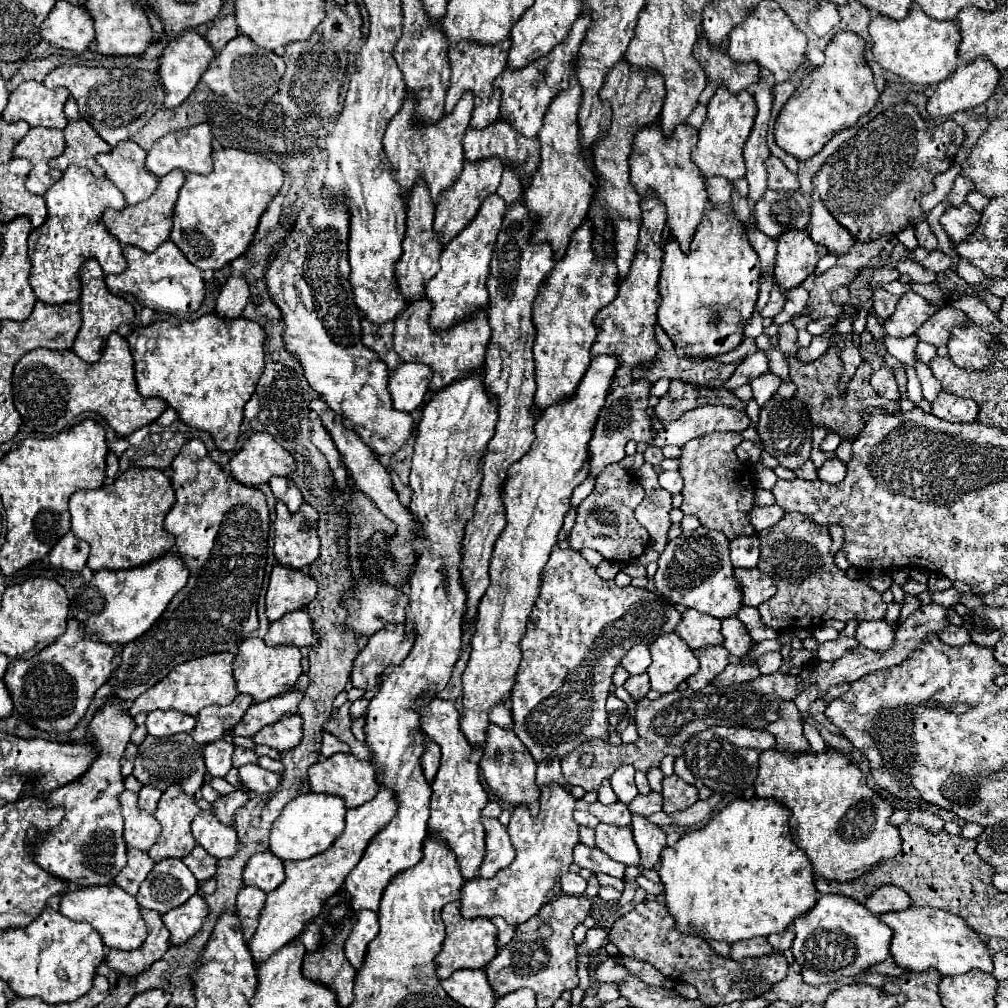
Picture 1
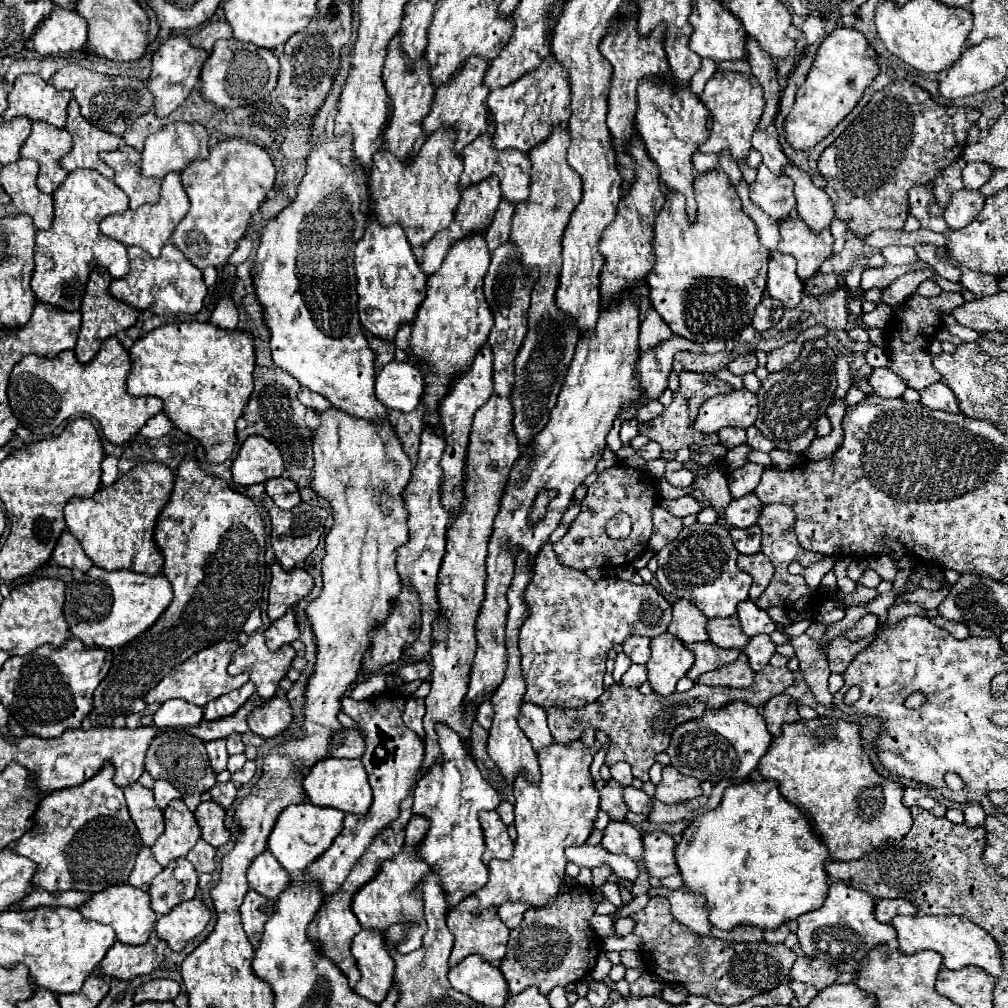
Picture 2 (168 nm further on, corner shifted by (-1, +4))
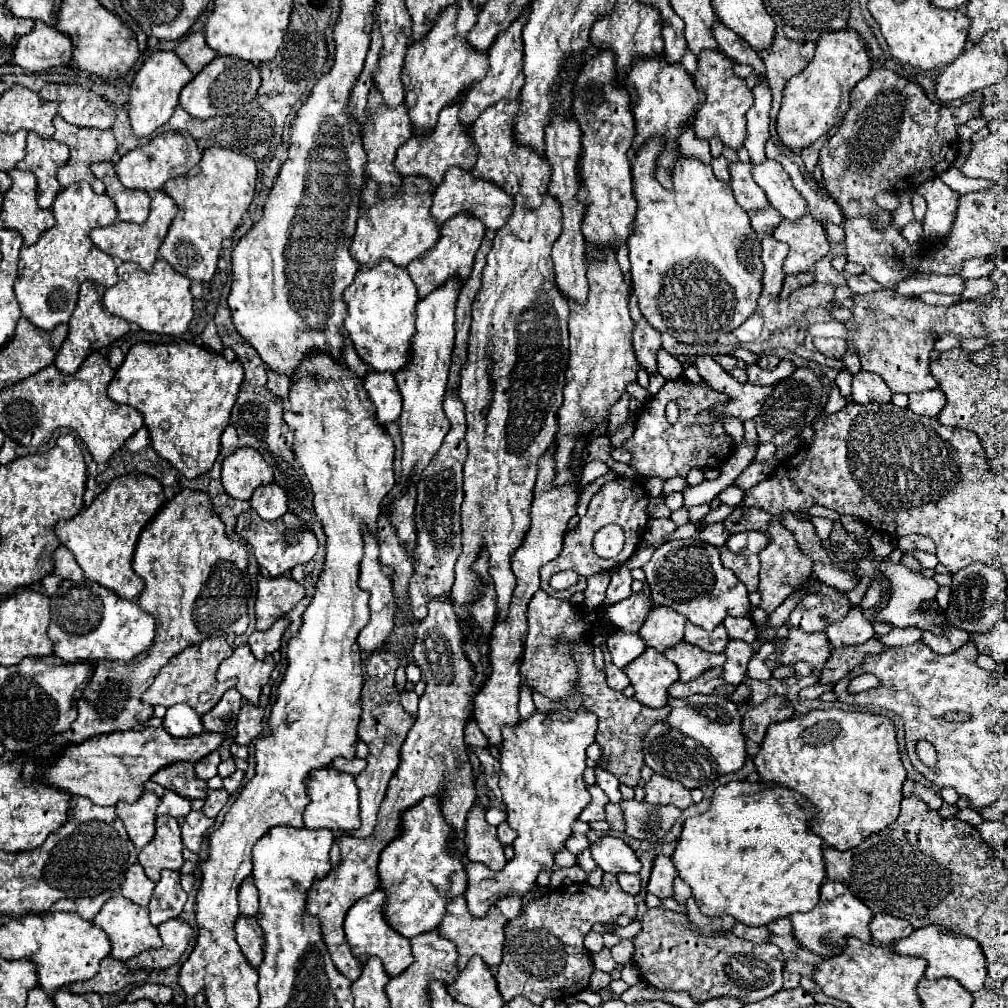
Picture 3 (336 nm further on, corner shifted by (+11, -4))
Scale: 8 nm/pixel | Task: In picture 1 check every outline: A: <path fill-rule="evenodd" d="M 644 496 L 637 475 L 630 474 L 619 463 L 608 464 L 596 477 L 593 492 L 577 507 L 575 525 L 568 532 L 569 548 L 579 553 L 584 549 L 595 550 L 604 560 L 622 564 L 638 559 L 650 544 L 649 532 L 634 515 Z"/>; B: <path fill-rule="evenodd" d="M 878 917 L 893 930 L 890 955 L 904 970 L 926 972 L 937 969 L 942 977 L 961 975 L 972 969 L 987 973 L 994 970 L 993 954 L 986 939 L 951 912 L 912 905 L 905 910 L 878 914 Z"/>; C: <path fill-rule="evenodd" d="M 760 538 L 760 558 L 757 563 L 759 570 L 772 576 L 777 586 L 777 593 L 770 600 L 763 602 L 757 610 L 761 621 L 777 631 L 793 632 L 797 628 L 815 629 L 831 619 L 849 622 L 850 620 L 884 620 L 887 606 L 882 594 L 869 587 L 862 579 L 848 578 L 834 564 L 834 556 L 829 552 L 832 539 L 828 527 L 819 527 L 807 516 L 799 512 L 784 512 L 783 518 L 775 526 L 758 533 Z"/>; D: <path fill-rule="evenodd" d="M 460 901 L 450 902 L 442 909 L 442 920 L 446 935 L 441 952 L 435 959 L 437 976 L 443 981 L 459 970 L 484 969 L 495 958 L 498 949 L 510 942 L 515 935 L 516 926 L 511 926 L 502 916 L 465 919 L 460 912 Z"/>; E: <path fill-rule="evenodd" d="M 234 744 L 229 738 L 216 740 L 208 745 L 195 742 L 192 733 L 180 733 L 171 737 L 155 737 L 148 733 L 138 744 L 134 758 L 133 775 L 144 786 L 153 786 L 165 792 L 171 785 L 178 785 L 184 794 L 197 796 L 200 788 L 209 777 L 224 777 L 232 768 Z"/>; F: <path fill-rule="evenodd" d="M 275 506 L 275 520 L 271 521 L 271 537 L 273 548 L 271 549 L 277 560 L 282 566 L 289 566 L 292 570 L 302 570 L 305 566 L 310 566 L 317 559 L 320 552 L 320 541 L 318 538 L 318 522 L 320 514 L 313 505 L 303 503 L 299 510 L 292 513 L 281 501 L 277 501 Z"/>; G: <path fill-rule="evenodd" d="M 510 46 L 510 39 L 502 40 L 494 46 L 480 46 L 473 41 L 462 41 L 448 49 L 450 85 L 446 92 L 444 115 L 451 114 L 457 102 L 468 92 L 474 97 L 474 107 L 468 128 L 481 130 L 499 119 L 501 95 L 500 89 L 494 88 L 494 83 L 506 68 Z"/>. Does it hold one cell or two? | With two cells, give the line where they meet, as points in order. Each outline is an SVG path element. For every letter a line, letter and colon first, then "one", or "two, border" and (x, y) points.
A: one
B: one
C: one
D: two, border (490, 919), (497, 930), (498, 948)
E: two, border (204, 745), (202, 757), (208, 775)
F: one
G: one

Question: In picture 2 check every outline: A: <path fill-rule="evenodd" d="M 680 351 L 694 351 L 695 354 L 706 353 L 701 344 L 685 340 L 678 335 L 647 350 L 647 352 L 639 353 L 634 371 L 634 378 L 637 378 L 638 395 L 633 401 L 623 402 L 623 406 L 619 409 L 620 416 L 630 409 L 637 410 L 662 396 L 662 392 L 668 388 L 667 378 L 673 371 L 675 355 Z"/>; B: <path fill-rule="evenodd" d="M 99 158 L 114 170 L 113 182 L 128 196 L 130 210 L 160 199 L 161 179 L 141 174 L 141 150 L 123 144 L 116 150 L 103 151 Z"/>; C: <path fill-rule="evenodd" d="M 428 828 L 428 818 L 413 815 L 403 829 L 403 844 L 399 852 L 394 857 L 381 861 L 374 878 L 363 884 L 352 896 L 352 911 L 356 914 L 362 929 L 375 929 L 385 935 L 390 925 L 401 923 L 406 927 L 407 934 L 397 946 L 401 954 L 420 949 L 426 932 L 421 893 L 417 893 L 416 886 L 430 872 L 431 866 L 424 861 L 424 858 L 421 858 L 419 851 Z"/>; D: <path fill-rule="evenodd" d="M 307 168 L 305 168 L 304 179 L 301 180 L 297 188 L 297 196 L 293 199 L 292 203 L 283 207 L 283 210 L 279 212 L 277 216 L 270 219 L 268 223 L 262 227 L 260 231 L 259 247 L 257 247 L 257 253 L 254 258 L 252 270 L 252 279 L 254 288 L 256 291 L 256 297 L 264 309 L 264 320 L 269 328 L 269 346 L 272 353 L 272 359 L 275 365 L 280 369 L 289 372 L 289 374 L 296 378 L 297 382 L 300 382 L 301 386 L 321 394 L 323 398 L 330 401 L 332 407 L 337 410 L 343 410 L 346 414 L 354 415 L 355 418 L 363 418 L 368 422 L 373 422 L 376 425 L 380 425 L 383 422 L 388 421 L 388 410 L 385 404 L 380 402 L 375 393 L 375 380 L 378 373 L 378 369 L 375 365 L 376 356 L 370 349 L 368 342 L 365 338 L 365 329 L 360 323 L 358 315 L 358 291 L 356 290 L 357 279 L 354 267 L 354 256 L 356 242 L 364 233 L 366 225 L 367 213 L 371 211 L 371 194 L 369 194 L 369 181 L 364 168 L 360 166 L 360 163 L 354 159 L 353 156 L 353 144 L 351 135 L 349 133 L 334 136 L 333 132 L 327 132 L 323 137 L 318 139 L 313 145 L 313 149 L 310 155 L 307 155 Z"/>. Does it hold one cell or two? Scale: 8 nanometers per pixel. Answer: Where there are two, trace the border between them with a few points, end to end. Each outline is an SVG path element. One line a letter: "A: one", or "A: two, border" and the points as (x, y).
A: one
B: one
C: one
D: one

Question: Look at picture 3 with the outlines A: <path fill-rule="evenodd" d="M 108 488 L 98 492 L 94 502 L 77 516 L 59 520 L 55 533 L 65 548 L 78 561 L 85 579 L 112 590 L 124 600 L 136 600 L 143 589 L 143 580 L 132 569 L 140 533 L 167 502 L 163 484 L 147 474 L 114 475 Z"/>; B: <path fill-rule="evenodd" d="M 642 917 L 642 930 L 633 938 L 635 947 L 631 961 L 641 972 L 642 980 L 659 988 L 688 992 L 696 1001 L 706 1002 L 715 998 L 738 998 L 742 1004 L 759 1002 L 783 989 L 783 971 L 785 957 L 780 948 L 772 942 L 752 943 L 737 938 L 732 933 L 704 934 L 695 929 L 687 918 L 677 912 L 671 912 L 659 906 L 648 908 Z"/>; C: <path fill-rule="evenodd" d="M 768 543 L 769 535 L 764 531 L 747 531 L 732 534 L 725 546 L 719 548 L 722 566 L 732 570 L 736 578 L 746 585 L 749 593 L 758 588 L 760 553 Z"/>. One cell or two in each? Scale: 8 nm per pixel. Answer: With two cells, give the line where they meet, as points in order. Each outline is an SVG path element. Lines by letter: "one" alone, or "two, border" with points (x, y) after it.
A: one
B: one
C: two, border (725, 545), (727, 549), (735, 553), (759, 554)

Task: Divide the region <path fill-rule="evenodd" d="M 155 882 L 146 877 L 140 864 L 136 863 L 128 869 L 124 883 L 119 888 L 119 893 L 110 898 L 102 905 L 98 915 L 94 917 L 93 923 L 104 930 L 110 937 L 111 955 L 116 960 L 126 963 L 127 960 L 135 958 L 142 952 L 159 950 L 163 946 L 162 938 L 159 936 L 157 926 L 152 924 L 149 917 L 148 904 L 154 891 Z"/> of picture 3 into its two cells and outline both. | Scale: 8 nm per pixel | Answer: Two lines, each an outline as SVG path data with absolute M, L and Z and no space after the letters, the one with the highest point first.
M136 863L128 869L124 883L119 888L119 894L137 905L148 907L154 887L155 882L149 880L142 866Z
M119 893L102 905L102 909L94 917L93 923L110 937L112 957L124 963L142 952L159 950L163 946L157 926L154 926L150 921L149 908L133 903L132 900L128 900Z

